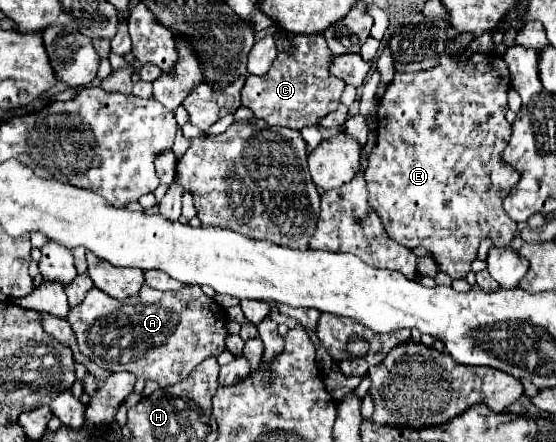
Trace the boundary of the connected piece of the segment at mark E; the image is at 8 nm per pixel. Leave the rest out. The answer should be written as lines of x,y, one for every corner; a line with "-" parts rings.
465,50
453,56
443,52
435,60
437,66
431,70
395,74
387,86
387,96
381,96
377,146
367,166
367,190
369,204
381,216
389,238
411,250
417,246
427,248
439,270
457,280
469,274
483,238
491,238
495,246
511,244
517,224
503,212
501,200
513,190
521,174
501,160
501,152
507,148
511,136
511,124
505,120
511,76
503,56

